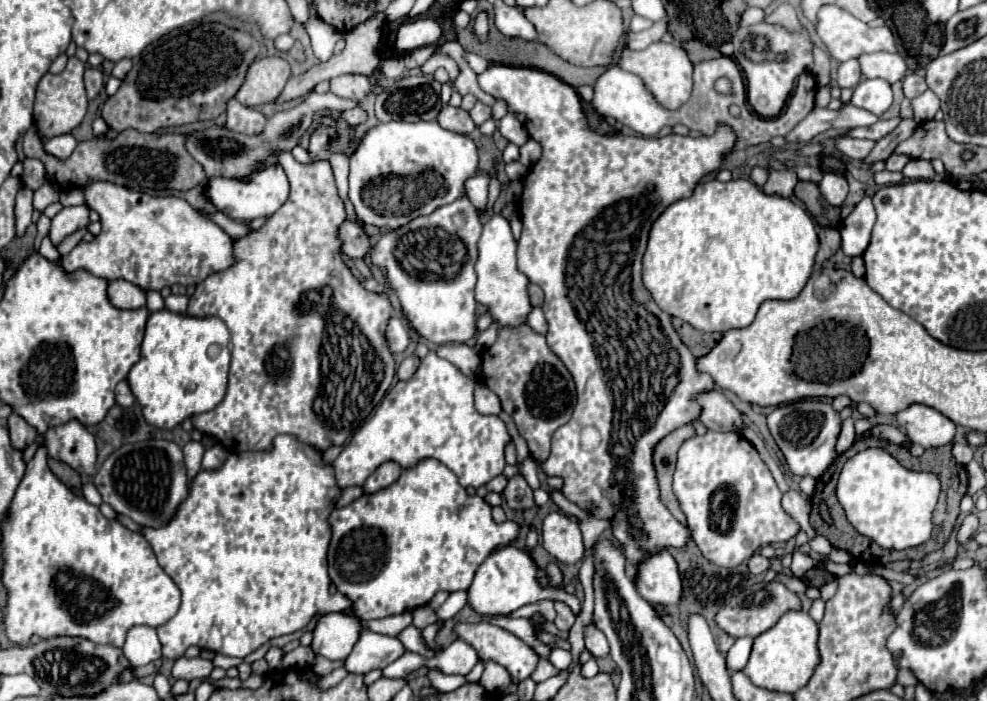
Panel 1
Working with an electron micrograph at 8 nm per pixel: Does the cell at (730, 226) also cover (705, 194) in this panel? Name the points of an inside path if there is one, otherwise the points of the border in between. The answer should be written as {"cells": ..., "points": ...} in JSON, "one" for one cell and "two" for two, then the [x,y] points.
{"cells":"one","points":[[716,209]]}

